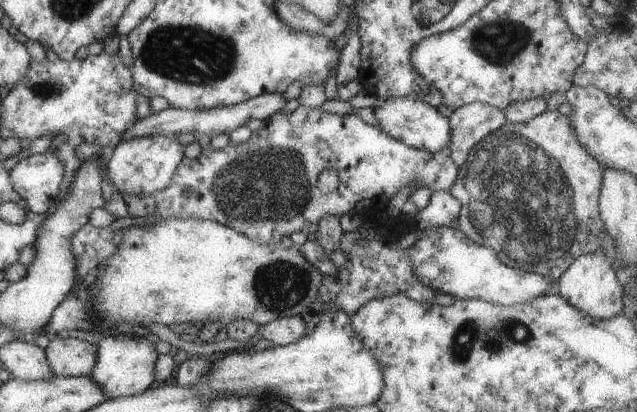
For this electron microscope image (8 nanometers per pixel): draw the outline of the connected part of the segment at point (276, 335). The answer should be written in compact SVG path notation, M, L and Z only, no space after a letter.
M298 316L277 318L259 326L258 334L269 339L275 346L284 346L299 341L308 333L305 320Z

